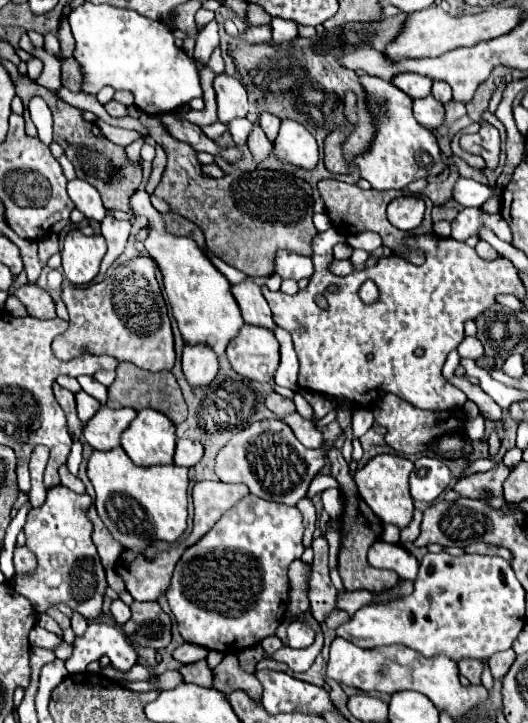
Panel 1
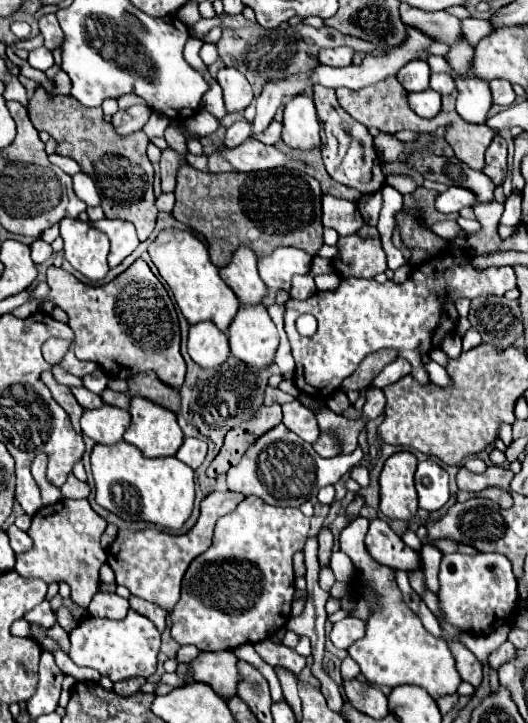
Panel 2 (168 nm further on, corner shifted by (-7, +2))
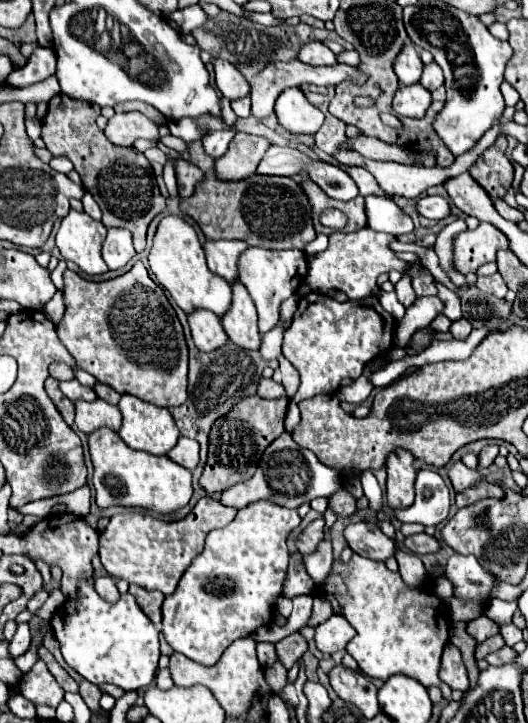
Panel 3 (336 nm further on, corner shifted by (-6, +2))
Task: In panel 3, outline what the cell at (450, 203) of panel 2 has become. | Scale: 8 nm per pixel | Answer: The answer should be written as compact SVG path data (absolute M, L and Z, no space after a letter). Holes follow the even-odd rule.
M426 195L426 197L418 199L416 211L418 211L418 215L422 215L426 219L440 221L440 219L446 219L450 215L450 205L444 197L428 197Z

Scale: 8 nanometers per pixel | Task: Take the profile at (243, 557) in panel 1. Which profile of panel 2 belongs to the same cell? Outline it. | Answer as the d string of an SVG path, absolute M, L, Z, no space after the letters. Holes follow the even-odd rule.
M253 495L245 497L235 511L231 511L229 515L225 515L223 519L217 521L215 535L213 535L213 545L203 555L199 555L199 559L191 561L191 565L187 569L187 575L183 577L181 599L179 599L179 603L171 611L171 635L173 635L173 639L179 645L195 645L201 651L231 651L231 649L235 649L235 647L239 647L243 643L259 643L259 641L269 639L273 633L277 633L289 621L289 617L291 617L291 601L293 601L293 595L295 595L293 555L297 551L303 551L307 533L309 533L309 517L305 517L301 513L301 509L295 509L295 507L273 507L273 505L267 505L259 497L253 497Z

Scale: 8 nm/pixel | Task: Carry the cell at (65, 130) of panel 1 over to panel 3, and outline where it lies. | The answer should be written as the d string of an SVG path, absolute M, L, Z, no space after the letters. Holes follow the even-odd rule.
M56 95L48 101L48 115L42 123L42 139L54 157L68 157L82 177L82 187L94 197L102 209L102 223L106 227L124 227L132 233L134 249L140 253L146 247L148 223L166 207L160 195L152 165L132 147L118 147L110 143L102 129L96 125L100 107Z

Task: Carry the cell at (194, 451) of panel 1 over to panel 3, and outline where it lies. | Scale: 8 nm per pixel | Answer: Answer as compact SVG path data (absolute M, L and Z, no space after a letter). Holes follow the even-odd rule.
M180 437L178 443L168 451L168 457L172 461L176 461L178 465L186 467L186 469L194 469L198 465L198 443L194 439L188 437Z

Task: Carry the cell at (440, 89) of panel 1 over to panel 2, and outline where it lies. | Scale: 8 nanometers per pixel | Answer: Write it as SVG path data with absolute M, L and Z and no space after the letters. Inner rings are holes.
M431 73L431 89L441 95L451 95L455 91L455 81L447 73Z

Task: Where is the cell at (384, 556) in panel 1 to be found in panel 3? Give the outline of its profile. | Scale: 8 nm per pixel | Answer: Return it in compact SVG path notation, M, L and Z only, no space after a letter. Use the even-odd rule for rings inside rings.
M360 521L348 525L344 529L344 537L354 553L374 561L386 561L396 553L394 541L386 537L374 521Z

